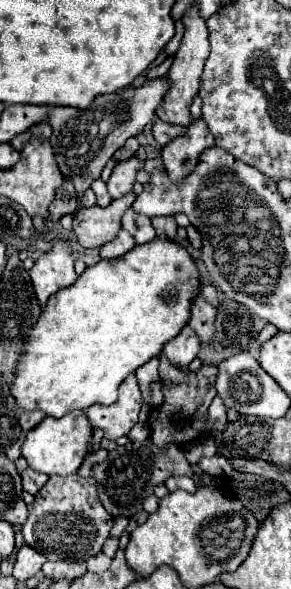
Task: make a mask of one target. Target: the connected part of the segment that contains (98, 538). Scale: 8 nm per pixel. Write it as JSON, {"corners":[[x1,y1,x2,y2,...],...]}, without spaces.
{"corners":[[78,473,68,477,52,475,34,497,28,511,30,515,22,525,22,535,32,549,40,551,50,561,88,561,92,555,102,551,114,521,98,501,96,481,92,477,84,479]]}

